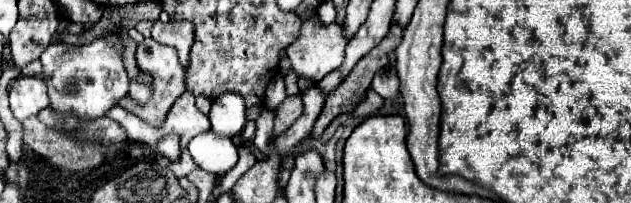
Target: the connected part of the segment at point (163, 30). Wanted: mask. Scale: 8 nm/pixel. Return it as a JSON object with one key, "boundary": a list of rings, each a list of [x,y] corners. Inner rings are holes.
{"boundary":[[[155,20],[151,28],[151,36],[167,46],[177,48],[181,64],[187,68],[189,62],[189,50],[193,46],[193,24],[191,22],[167,22],[163,24],[161,20]]]}

